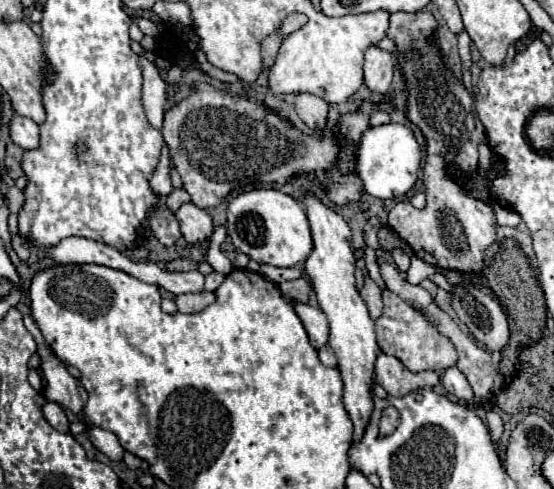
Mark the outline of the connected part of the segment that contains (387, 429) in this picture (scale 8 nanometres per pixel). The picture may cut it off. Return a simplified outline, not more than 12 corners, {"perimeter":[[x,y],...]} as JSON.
{"perimeter":[[395,407],[385,409],[379,421],[379,435],[387,436],[399,423]]}

